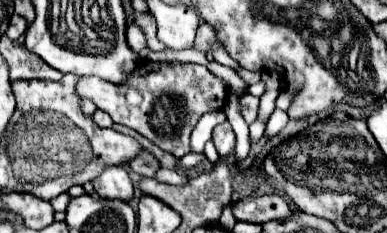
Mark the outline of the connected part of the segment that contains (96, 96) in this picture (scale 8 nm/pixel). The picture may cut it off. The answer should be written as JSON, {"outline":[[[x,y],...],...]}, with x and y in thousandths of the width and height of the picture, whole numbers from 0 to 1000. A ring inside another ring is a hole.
{"outline":[[[362,262],[351,313],[331,339],[326,365],[289,365],[253,330],[207,330],[196,356],[196,399],[207,425],[233,425],[253,468],[274,476],[295,528],[326,536],[362,579],[372,579],[382,605],[403,614],[419,648],[444,657],[450,674],[475,674],[491,657],[491,562],[506,545],[512,511],[537,476],[563,476],[584,451],[584,365],[574,339],[548,322],[522,279],[465,279],[465,270],[393,270],[393,262]],[[496,339],[517,339],[517,365],[501,373]]]}

